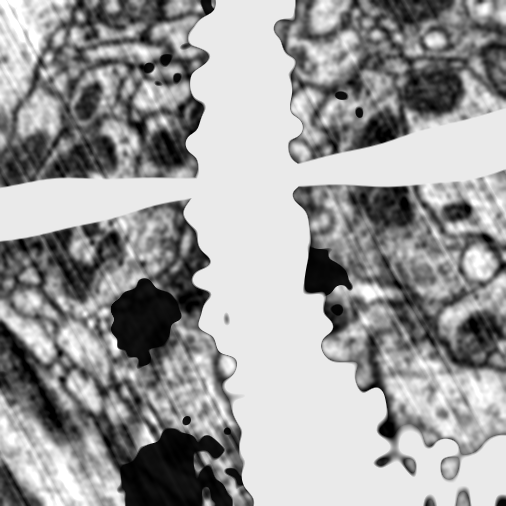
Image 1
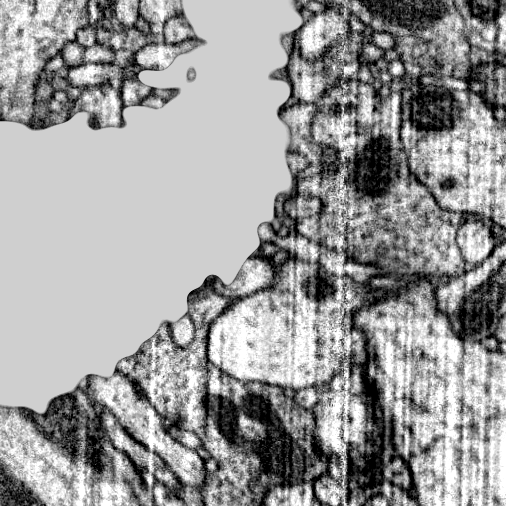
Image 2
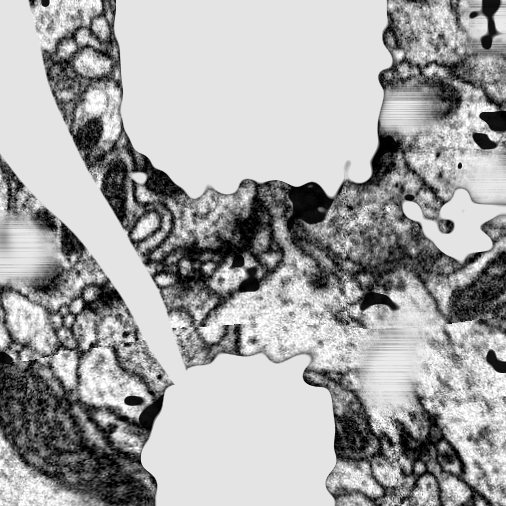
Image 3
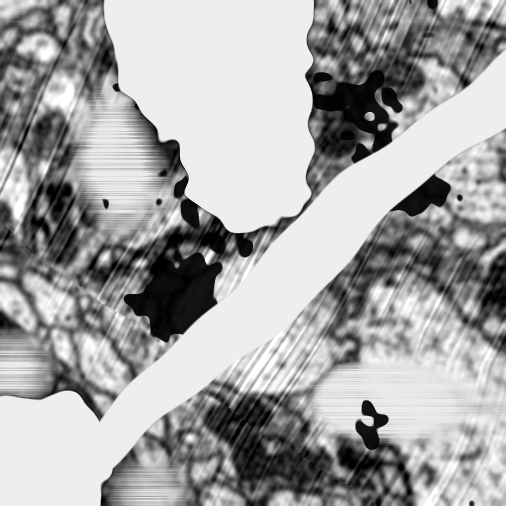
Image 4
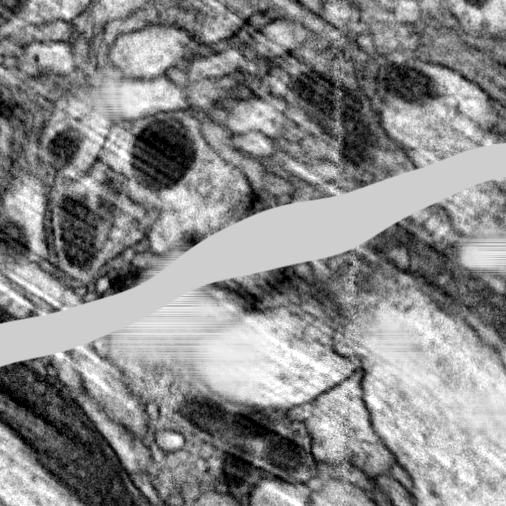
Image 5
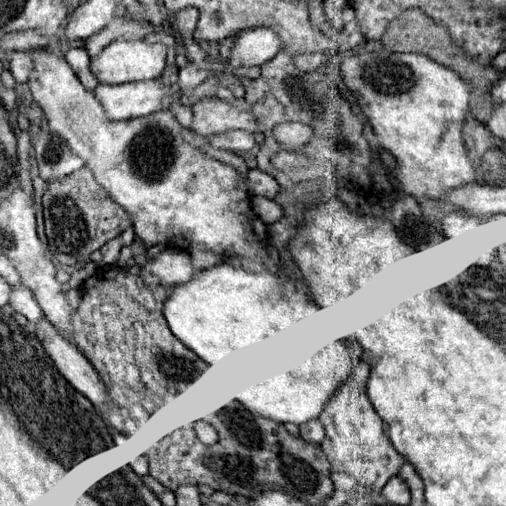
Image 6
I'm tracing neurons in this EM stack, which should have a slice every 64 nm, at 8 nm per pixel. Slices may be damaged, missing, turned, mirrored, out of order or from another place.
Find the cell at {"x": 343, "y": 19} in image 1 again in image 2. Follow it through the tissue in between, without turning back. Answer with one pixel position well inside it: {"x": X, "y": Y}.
{"x": 326, "y": 30}

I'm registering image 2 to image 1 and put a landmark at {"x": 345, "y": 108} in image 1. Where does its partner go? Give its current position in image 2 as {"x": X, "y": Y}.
{"x": 348, "y": 124}

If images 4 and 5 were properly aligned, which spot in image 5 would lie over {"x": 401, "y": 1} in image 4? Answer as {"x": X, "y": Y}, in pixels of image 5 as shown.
{"x": 421, "y": 11}

